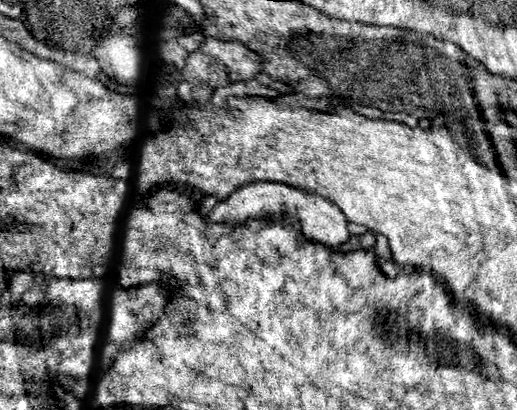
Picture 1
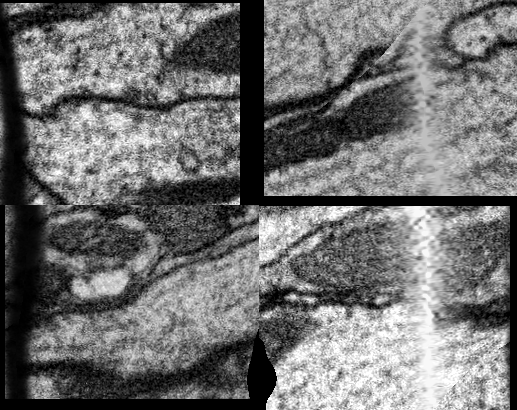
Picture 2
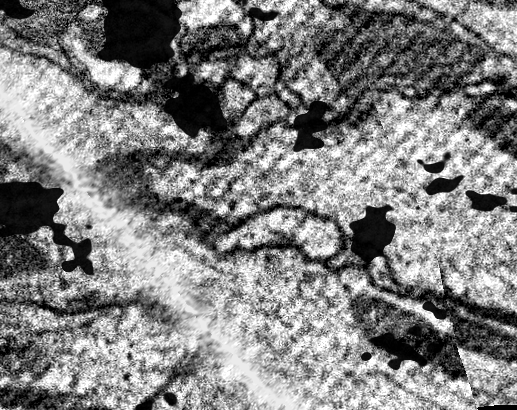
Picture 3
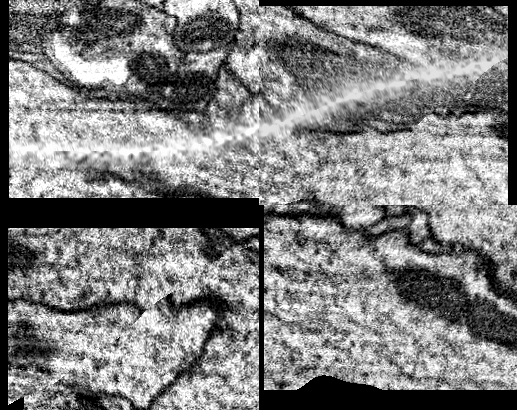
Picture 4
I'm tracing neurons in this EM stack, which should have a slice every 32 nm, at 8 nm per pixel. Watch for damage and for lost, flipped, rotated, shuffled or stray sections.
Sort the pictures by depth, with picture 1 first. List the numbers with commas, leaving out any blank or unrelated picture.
1, 4, 3, 2

